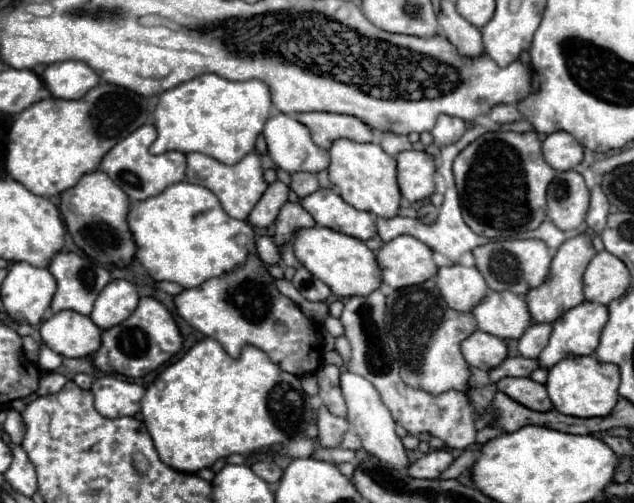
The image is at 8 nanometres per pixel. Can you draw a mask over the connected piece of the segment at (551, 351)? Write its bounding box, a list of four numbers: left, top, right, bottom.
[538,302,606,368]

